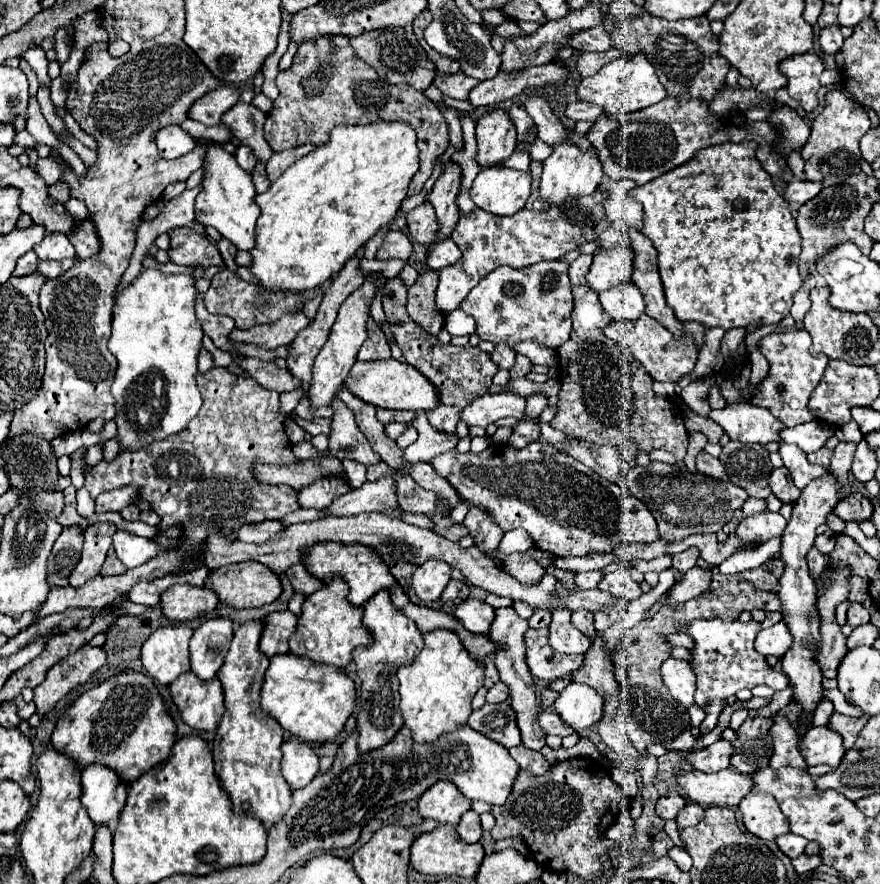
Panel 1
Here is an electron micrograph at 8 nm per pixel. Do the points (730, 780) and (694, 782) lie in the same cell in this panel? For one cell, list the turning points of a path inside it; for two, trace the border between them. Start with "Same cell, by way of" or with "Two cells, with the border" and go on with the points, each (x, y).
Same cell, by way of (712, 782)

